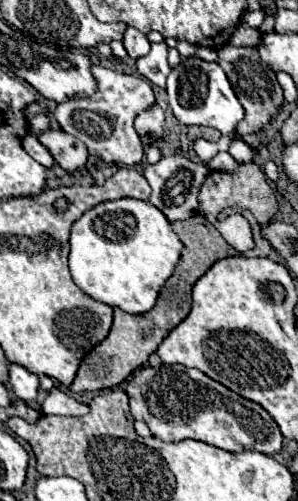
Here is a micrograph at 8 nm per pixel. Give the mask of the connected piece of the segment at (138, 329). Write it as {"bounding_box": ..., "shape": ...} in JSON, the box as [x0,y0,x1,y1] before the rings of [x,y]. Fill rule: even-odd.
{"bounding_box":[70,212,272,394],"shape":[[[244,212],[244,216],[248,218],[248,222],[252,222],[252,234],[254,234],[254,242],[256,242],[254,248],[248,250],[248,252],[234,250],[220,236],[216,226],[210,224],[202,214],[196,214],[188,220],[172,224],[174,232],[180,236],[180,240],[184,244],[184,250],[182,250],[182,258],[180,258],[174,274],[164,284],[166,288],[160,290],[158,306],[152,312],[138,314],[138,316],[128,314],[120,308],[114,308],[112,330],[106,336],[106,340],[100,342],[94,350],[90,350],[86,354],[86,358],[82,360],[80,370],[78,370],[78,374],[76,374],[76,378],[70,386],[72,392],[80,394],[80,392],[96,392],[96,390],[102,390],[102,388],[114,388],[120,382],[124,382],[132,374],[132,370],[148,364],[148,356],[152,352],[156,352],[156,348],[168,336],[168,332],[172,328],[176,328],[188,316],[190,306],[192,306],[192,286],[196,284],[196,280],[200,276],[204,276],[210,270],[210,266],[214,262],[218,262],[222,258],[228,258],[228,256],[238,256],[238,254],[244,254],[244,256],[270,256],[272,254],[272,246],[264,238],[260,238],[260,224],[256,222],[256,218],[248,212]]]}

